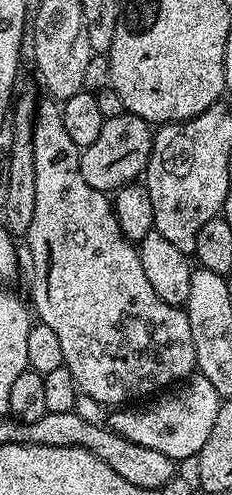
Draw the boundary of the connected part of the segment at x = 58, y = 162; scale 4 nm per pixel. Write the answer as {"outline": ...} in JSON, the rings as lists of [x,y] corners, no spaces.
{"outline":[[[50,96],[44,97],[40,101],[39,107],[35,109],[35,127],[31,143],[33,144],[33,164],[37,164],[37,201],[33,207],[33,224],[29,224],[29,232],[25,236],[27,250],[31,253],[32,299],[30,298],[30,301],[33,303],[33,310],[38,321],[40,318],[51,329],[51,334],[55,337],[56,344],[59,345],[59,354],[63,357],[60,358],[62,365],[66,366],[67,371],[73,376],[78,393],[88,394],[104,408],[119,408],[124,404],[146,399],[156,392],[166,391],[192,377],[196,373],[197,367],[195,365],[195,349],[193,348],[193,331],[189,328],[189,316],[186,309],[173,304],[165,304],[165,300],[161,300],[161,296],[157,296],[157,292],[153,292],[153,284],[149,284],[145,271],[141,269],[136,243],[130,242],[121,232],[121,224],[117,224],[112,199],[104,191],[89,188],[89,184],[85,184],[85,176],[81,176],[81,164],[79,163],[81,148],[77,144],[73,144],[73,139],[69,137],[69,131],[65,129],[62,105]]]}

